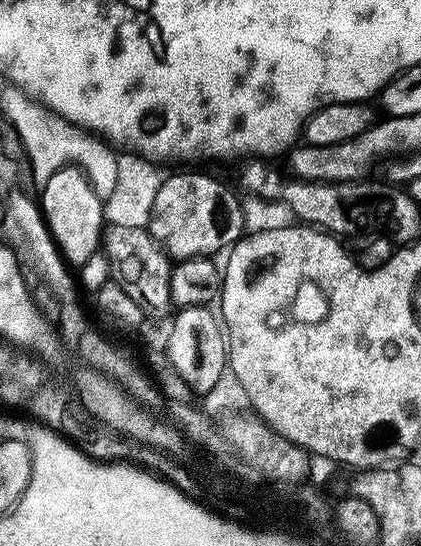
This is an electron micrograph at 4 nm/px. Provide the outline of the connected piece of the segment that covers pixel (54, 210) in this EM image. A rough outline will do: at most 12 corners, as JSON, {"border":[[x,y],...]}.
{"border":[[64,167],[39,206],[66,264],[80,269],[103,243],[89,178]]}

